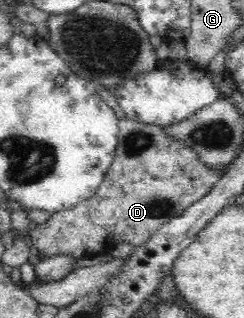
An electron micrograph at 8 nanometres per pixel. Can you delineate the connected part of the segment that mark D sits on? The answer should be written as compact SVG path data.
M127 118L118 121L118 145L115 159L109 167L105 180L97 187L97 195L89 201L77 203L73 209L63 209L51 214L46 223L37 225L27 234L30 245L36 247L41 258L45 256L69 254L81 259L104 255L119 243L127 242L139 247L151 239L153 233L161 229L161 225L179 217L195 202L203 199L221 177L221 169L207 166L195 150L183 141L169 136L163 126L144 124Z

